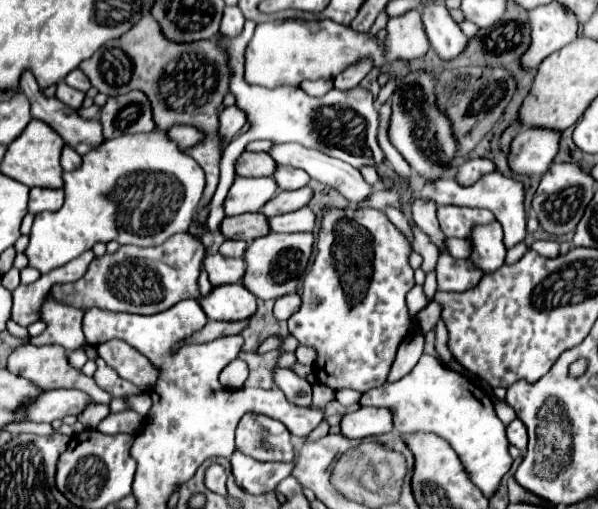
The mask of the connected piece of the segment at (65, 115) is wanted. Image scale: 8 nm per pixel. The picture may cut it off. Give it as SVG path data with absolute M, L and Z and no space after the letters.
M26 69L26 71L20 75L18 89L28 97L30 105L32 105L32 109L34 109L34 119L40 119L40 121L48 123L62 139L66 139L66 145L70 145L76 153L84 155L84 153L88 153L88 151L98 149L98 147L106 141L104 135L102 135L102 125L100 125L98 119L84 119L84 117L80 117L78 109L68 109L58 97L48 97L48 95L44 95L44 91L38 87L38 81L36 81L36 77L32 75L32 71Z

